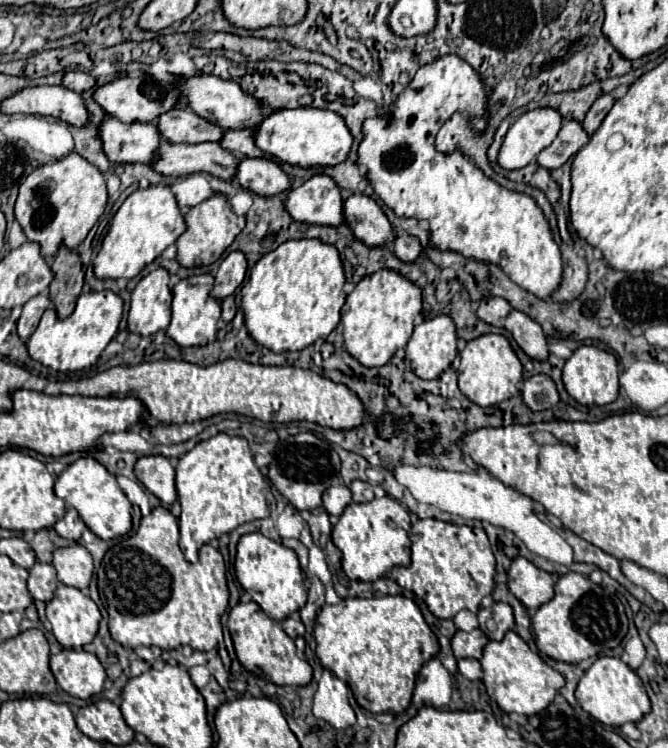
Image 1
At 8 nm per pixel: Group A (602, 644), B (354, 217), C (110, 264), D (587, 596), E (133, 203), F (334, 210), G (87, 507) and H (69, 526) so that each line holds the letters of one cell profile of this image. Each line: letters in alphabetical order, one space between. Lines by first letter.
A D
B
C E
F
G
H

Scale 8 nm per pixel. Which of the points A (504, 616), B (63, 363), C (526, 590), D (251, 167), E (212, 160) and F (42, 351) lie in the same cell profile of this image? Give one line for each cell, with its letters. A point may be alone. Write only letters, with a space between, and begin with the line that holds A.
A
B F
C
D
E

